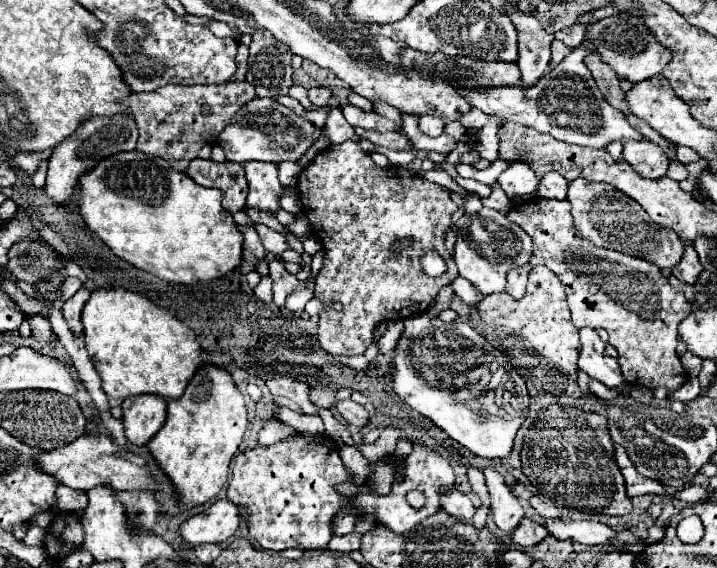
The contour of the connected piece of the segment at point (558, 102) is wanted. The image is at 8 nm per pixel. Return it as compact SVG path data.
M576 47L572 53L568 53L562 63L554 69L550 69L534 87L524 89L520 85L508 85L508 87L462 87L464 99L486 113L490 117L490 123L484 125L478 131L478 147L476 151L480 153L482 159L488 159L494 163L498 159L499 141L497 137L498 127L504 121L518 121L522 125L528 125L532 129L538 129L542 133L552 135L558 141L564 143L574 143L582 147L592 147L592 149L606 149L608 143L612 141L630 141L638 139L642 141L644 137L632 131L630 123L626 123L624 115L618 115L610 103L602 97L600 89L594 85L592 73L584 65L584 55L580 47Z

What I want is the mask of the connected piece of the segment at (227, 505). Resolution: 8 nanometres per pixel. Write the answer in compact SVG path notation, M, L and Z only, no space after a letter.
M218 499L212 503L206 513L198 513L180 525L180 535L188 543L224 543L230 539L240 525L238 507L228 499Z

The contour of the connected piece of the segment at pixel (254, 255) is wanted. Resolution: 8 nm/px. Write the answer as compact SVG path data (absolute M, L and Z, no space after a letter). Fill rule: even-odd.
M238 225L238 231L244 235L244 243L242 243L242 257L244 257L244 261L250 261L250 263L258 265L256 271L261 276L269 275L269 264L262 261L266 251L264 251L254 227L252 225Z

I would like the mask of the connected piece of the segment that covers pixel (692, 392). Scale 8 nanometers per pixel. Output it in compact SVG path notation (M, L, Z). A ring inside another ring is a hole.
M688 377L684 385L679 390L668 394L668 398L671 401L691 401L698 397L700 391L701 386L698 377Z

